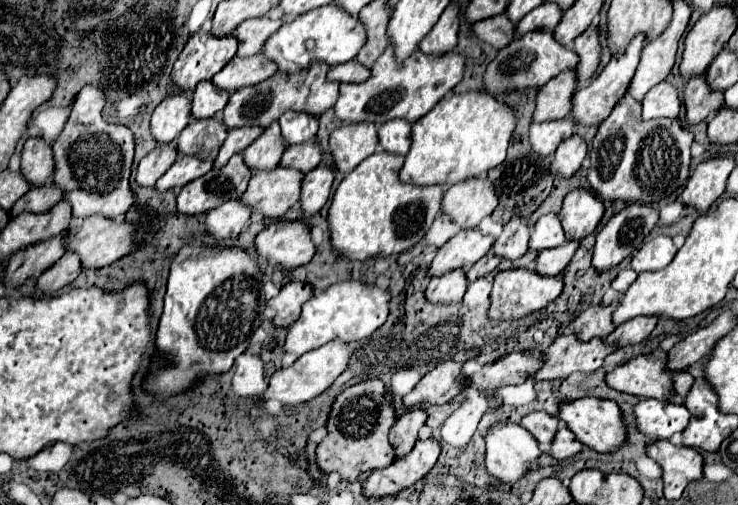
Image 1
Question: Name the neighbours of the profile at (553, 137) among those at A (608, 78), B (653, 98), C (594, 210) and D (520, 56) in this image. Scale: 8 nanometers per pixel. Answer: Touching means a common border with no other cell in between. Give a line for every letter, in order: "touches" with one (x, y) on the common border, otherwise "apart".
A: touches (574, 119)
B: apart
C: apart
D: apart

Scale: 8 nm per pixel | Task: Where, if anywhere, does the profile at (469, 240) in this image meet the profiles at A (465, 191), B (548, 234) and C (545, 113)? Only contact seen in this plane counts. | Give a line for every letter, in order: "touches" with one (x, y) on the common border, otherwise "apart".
A: touches (469, 228)
B: apart
C: apart

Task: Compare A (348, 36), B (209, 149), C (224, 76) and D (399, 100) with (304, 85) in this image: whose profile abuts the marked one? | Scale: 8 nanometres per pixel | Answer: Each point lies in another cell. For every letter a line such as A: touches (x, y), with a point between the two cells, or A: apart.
A: touches (307, 67)
B: touches (222, 122)
C: touches (254, 84)
D: touches (338, 95)

